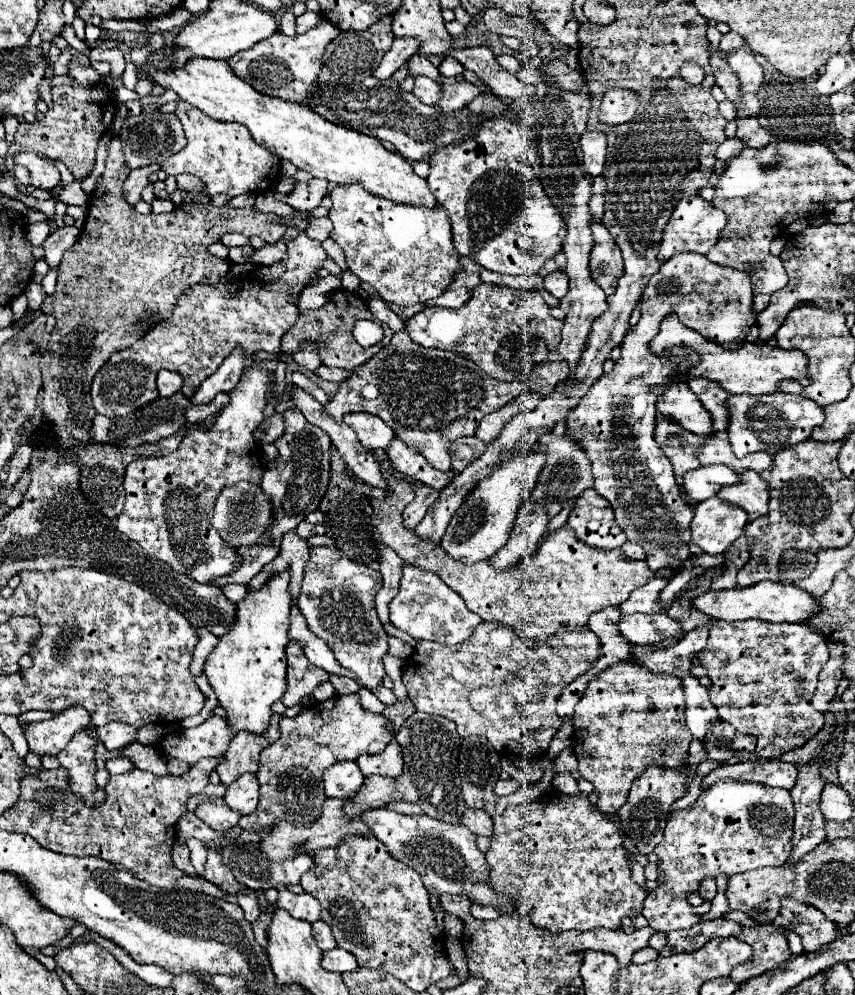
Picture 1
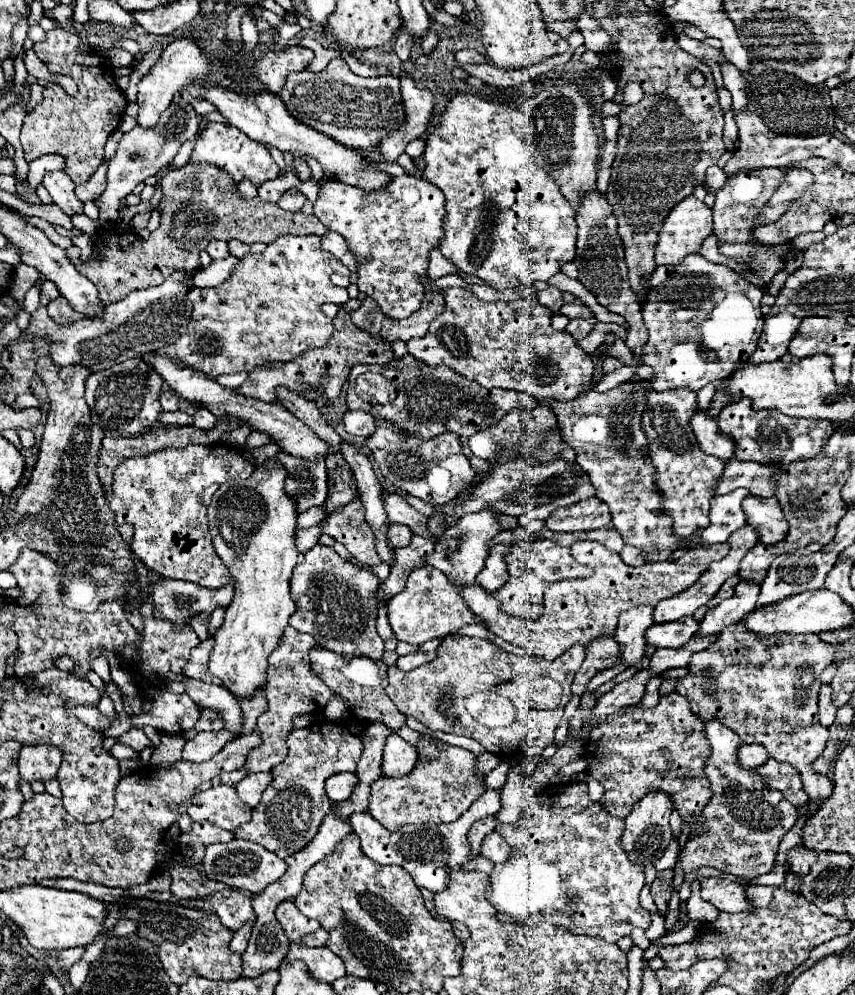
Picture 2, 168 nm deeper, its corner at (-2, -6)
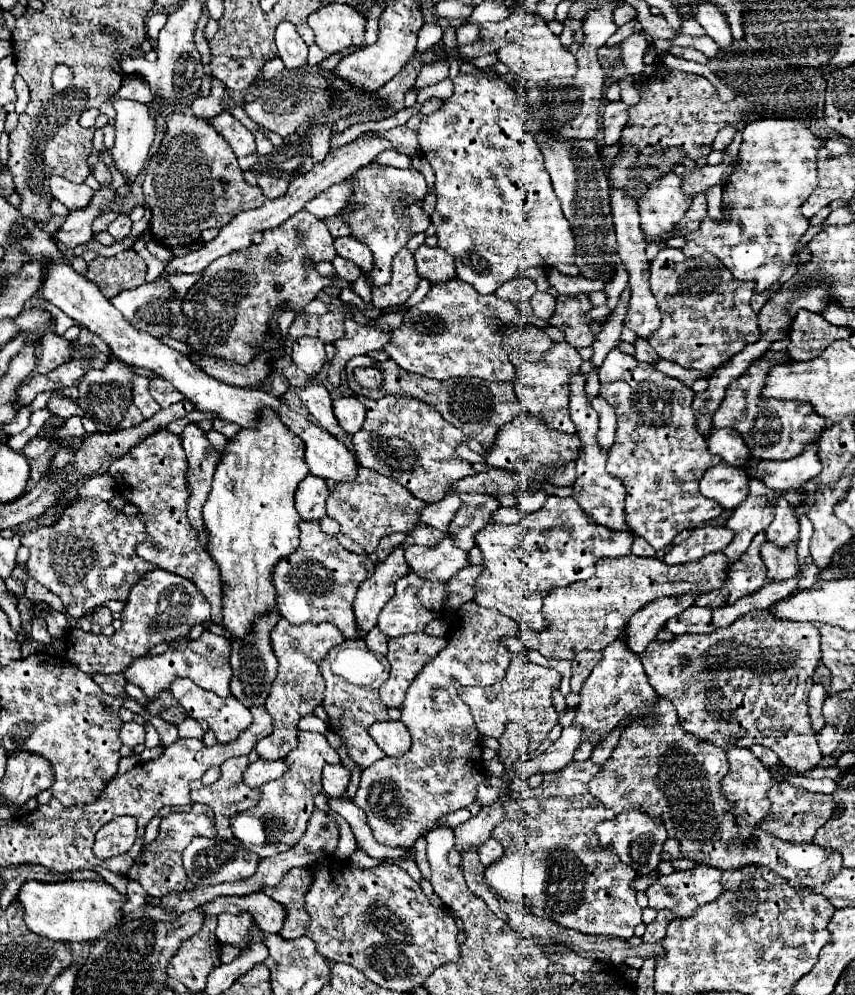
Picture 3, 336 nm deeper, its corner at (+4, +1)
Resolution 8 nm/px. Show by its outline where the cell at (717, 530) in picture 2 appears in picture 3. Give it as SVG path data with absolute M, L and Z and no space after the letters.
M719 461L715 467L705 471L701 479L701 493L721 503L723 509L733 509L741 499L747 499L749 475L741 467Z

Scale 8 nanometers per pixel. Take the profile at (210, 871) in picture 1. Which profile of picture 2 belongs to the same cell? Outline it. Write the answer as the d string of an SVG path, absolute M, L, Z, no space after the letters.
M231 888L231 890L223 890L223 892L215 892L207 898L215 910L215 914L221 918L223 926L227 926L229 930L239 930L239 926L247 920L255 920L255 912L251 906L251 898L241 894L239 890Z

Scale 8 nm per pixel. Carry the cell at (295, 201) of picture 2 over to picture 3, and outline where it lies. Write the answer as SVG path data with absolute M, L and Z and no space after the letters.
M261 175L257 179L257 185L267 199L275 199L275 197L281 197L287 191L289 183L285 179L277 179L273 175Z

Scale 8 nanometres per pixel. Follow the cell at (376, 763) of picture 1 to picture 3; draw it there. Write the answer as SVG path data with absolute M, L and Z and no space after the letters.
M381 721L369 727L373 741L385 751L385 755L403 755L411 747L411 733L399 721Z

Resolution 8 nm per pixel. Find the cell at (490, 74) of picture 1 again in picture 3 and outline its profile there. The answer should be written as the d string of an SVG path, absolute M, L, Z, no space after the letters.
M463 23L457 27L457 41L461 45L469 45L475 43L479 39L479 25L475 23Z

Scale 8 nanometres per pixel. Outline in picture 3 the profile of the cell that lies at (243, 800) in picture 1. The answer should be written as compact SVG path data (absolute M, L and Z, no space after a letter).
M257 759L257 761L253 761L253 763L247 767L243 779L245 779L245 783L249 783L251 787L261 787L261 785L273 781L273 779L279 779L287 769L289 769L289 767L287 767L285 759L277 759L277 761Z

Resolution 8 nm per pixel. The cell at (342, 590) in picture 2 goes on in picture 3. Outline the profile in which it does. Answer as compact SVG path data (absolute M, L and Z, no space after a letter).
M301 521L299 531L299 549L281 559L271 573L281 617L285 617L293 625L329 621L339 627L345 639L357 639L353 599L359 585L373 575L375 563L371 563L367 555L355 555L343 549L337 537L321 531L319 521Z

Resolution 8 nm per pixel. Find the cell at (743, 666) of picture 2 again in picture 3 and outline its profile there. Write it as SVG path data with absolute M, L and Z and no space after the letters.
M757 609L709 635L677 635L671 641L655 639L639 657L653 689L675 705L685 733L725 751L729 747L769 747L785 767L801 773L817 767L823 757L807 715L807 693L813 687L811 677L821 659L819 643L819 629L811 623L777 619L769 609Z

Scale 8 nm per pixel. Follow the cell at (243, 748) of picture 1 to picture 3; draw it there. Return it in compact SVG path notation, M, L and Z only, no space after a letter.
M279 619L279 623L271 631L271 641L273 641L273 651L279 661L277 677L273 681L271 693L267 697L267 711L273 717L273 733L265 739L261 739L255 749L261 759L283 759L293 747L297 747L297 723L301 717L313 713L317 705L323 701L323 691L325 683L319 673L319 663L325 659L325 655L341 645L345 637L333 623L305 623L305 625L291 625L285 619Z

